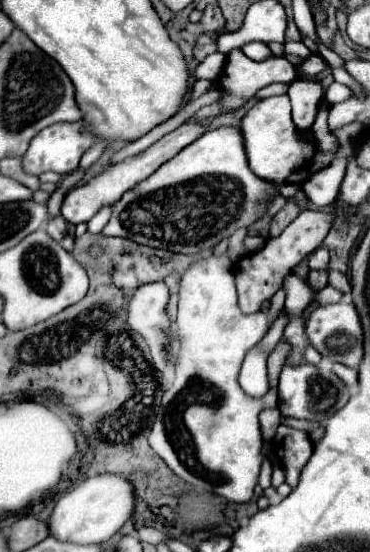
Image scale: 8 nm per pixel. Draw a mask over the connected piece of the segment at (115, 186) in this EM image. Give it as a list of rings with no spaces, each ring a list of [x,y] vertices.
[[[186,122],[186,124],[182,124],[180,128],[176,128],[174,132],[166,134],[166,136],[164,136],[162,140],[158,140],[156,144],[152,144],[148,150],[144,150],[144,152],[140,152],[140,154],[136,154],[136,156],[132,156],[132,158],[126,158],[126,160],[118,162],[118,164],[108,166],[108,168],[102,170],[98,176],[94,176],[90,182],[72,188],[72,190],[66,194],[66,198],[64,198],[64,202],[62,202],[62,216],[64,216],[68,222],[72,222],[72,224],[88,222],[96,212],[100,212],[100,208],[110,206],[110,204],[114,204],[116,200],[120,200],[120,196],[122,196],[128,188],[136,186],[140,180],[148,178],[152,172],[156,172],[156,168],[160,168],[160,164],[168,162],[168,160],[170,160],[172,156],[176,156],[184,146],[192,144],[200,134],[204,134],[204,126],[200,126],[200,124],[196,124],[196,122]]]

